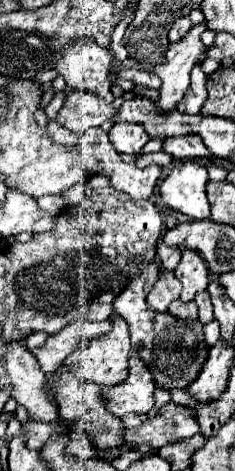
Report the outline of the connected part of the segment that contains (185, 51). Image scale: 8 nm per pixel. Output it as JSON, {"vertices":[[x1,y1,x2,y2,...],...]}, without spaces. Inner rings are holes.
{"vertices":[[205,21,195,25,187,37,183,37,183,41,171,43,165,55,165,63,153,69,153,73,163,81,159,97,153,103,159,105,163,113,173,111,175,105,183,99,183,93,189,89,189,73,205,53,205,45,201,41,203,31,207,31]]}

